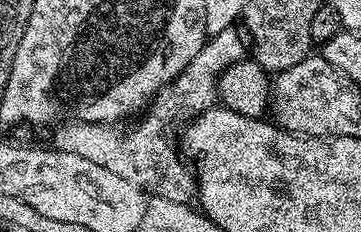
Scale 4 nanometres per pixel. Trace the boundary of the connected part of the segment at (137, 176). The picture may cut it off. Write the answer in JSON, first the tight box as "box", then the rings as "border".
{"box":[52,28,247,203],"border":[[[240,28],[219,31],[215,39],[206,40],[199,55],[187,63],[185,70],[170,85],[164,85],[158,91],[144,110],[138,125],[131,126],[124,133],[121,127],[113,123],[100,125],[86,121],[66,121],[52,130],[52,144],[59,151],[83,155],[83,159],[91,159],[91,163],[99,163],[107,167],[107,171],[123,175],[127,183],[135,183],[135,187],[144,193],[154,193],[156,197],[171,199],[175,203],[192,202],[197,195],[197,178],[190,166],[188,169],[181,162],[182,154],[175,144],[175,134],[190,119],[218,104],[217,81],[221,73],[231,63],[246,60],[246,57],[247,41]]]}

